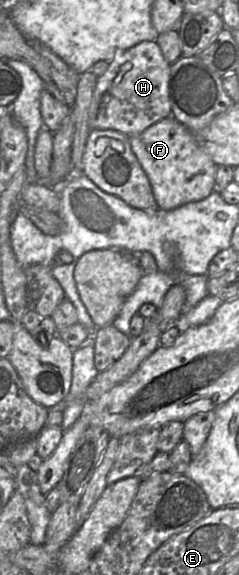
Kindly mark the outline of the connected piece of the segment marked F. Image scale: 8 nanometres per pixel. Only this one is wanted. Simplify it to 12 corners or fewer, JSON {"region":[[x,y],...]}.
{"region":[[173,116],[130,137],[160,209],[208,197],[216,165]]}

